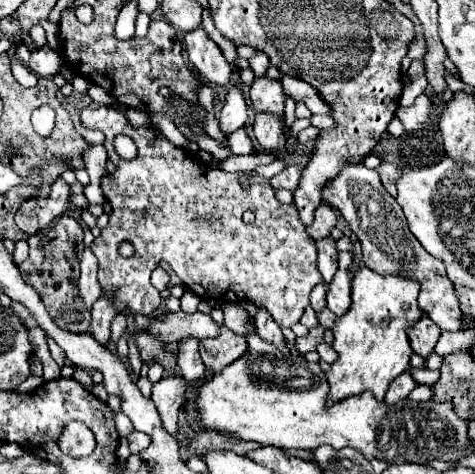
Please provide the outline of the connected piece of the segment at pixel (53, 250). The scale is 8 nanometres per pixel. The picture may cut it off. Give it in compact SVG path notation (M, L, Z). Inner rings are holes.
M69 214L63 218L55 218L55 222L39 234L27 238L29 242L29 258L19 264L19 272L25 282L29 282L41 296L43 304L47 306L51 318L71 332L89 332L91 314L83 306L77 294L77 280L79 280L79 260L83 252L83 226Z

